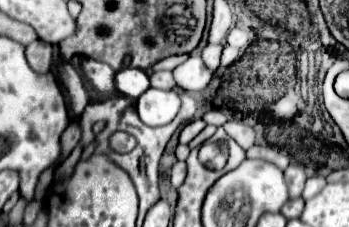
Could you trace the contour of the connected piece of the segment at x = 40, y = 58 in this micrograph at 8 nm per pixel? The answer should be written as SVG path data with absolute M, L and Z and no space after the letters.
M36 39L26 47L26 59L36 73L48 73L52 69L52 59L54 59L52 53L54 53L52 45L40 39Z

